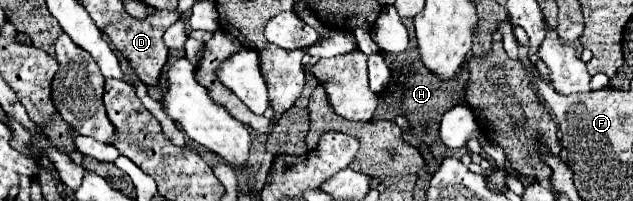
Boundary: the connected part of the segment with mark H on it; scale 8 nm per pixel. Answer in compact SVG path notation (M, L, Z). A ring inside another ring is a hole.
M409 30L409 48L407 52L403 54L383 54L387 66L391 68L391 82L387 84L385 92L393 94L397 98L397 104L395 106L387 106L383 104L383 100L379 100L379 106L375 110L375 116L373 120L395 120L399 114L405 114L409 118L409 122L413 124L413 134L405 134L403 138L413 144L413 146L419 146L421 142L427 142L429 144L429 150L433 152L433 156L441 162L445 156L451 156L451 158L463 158L463 154L467 154L467 148L445 148L441 144L441 136L439 136L439 122L441 122L441 116L453 108L457 102L453 100L453 94L455 92L465 92L467 88L467 78L469 78L469 70L467 70L467 62L461 66L461 72L457 72L457 76L453 80L437 80L433 74L429 74L429 70L425 68L425 64L421 64L421 58L419 58L419 52L417 52L417 40L415 40L415 32ZM419 122L427 122L427 130L421 132L421 126Z

